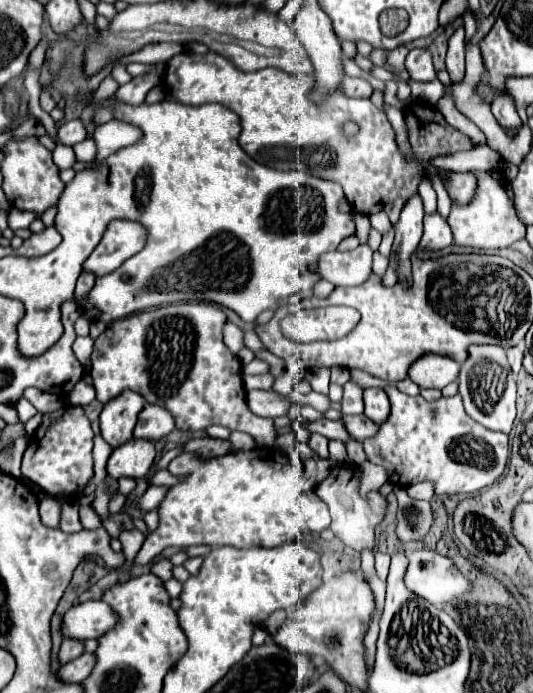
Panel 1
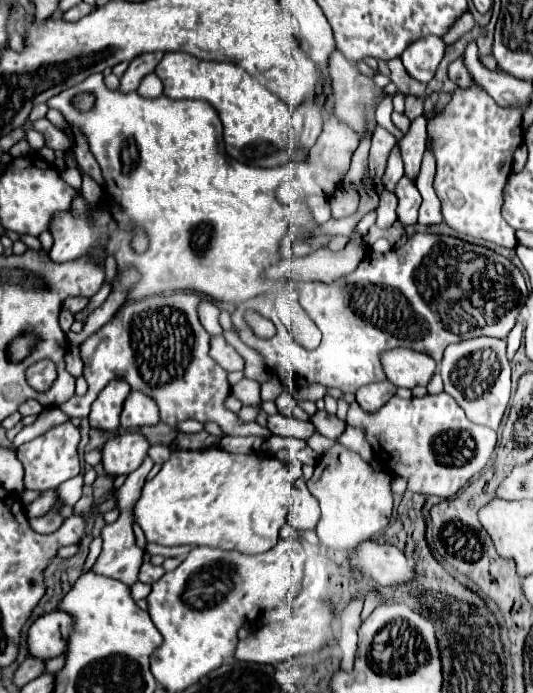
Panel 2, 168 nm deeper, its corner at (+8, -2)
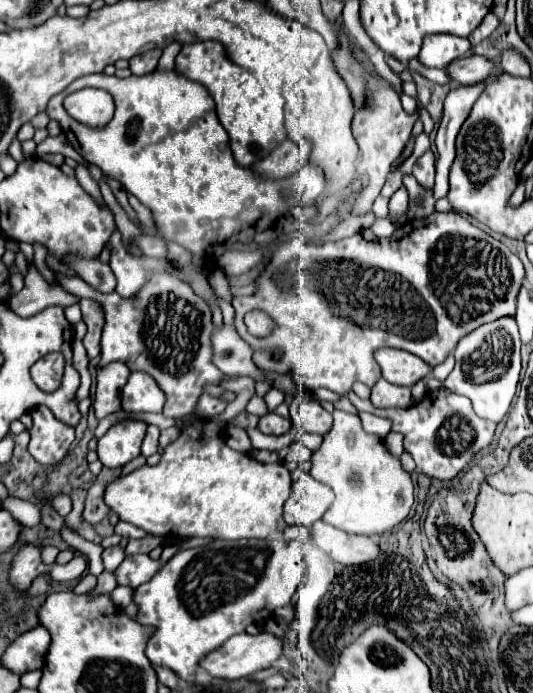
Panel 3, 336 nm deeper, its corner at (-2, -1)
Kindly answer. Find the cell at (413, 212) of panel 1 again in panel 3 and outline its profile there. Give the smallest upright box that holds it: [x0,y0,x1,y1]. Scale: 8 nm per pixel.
[412,151,436,189]

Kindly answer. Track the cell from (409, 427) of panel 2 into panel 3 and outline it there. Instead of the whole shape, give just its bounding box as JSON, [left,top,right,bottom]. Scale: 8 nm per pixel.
[344,387,496,481]

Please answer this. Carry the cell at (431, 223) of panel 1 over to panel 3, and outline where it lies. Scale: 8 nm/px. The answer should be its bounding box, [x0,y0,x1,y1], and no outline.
[434,81,488,199]

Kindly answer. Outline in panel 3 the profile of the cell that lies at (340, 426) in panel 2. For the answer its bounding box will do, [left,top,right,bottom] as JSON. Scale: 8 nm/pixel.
[290,393,332,435]

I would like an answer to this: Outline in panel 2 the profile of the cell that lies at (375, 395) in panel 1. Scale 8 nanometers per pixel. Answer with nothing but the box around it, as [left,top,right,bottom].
[356,382,394,412]

